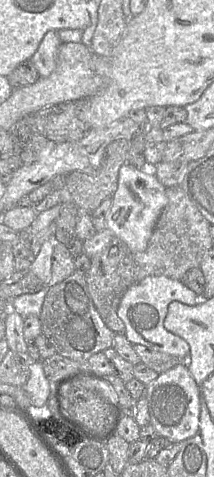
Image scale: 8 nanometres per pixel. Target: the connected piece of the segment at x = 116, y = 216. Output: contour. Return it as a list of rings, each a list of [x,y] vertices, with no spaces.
[[[125,163],[119,170],[118,188],[112,196],[112,207],[107,216],[107,229],[121,239],[133,254],[146,250],[156,223],[167,205],[166,187],[152,169],[140,170]]]

